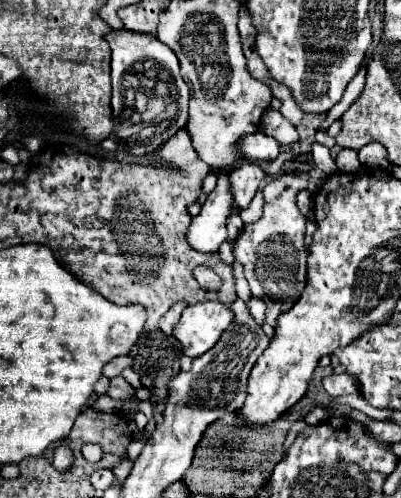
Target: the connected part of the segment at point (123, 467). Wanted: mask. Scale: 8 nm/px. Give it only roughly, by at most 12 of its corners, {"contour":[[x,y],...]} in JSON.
{"contour":[[129,456],[113,468],[117,480],[125,480],[131,472],[133,460]]}

